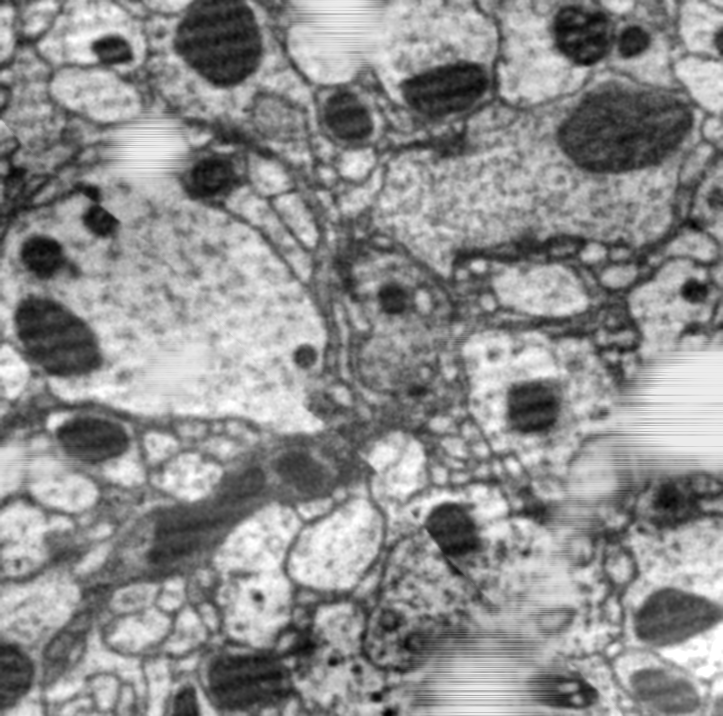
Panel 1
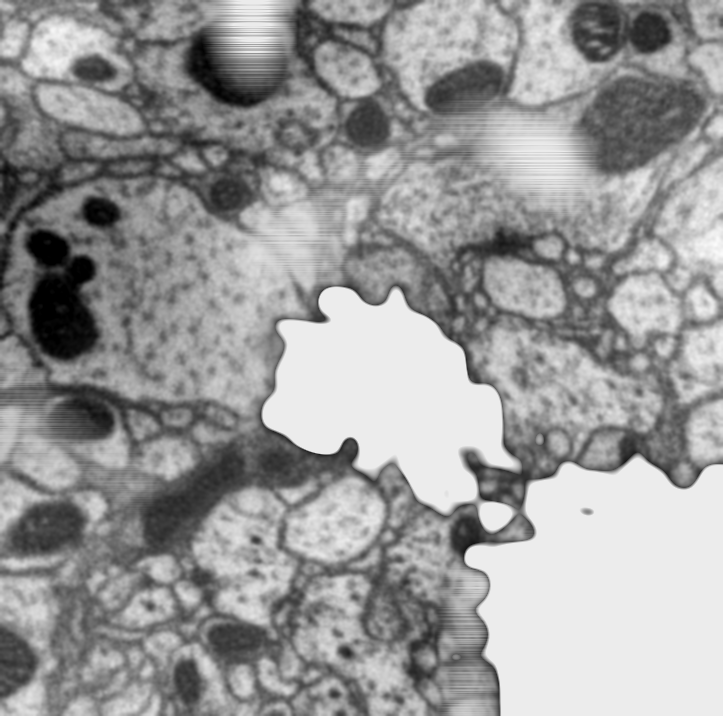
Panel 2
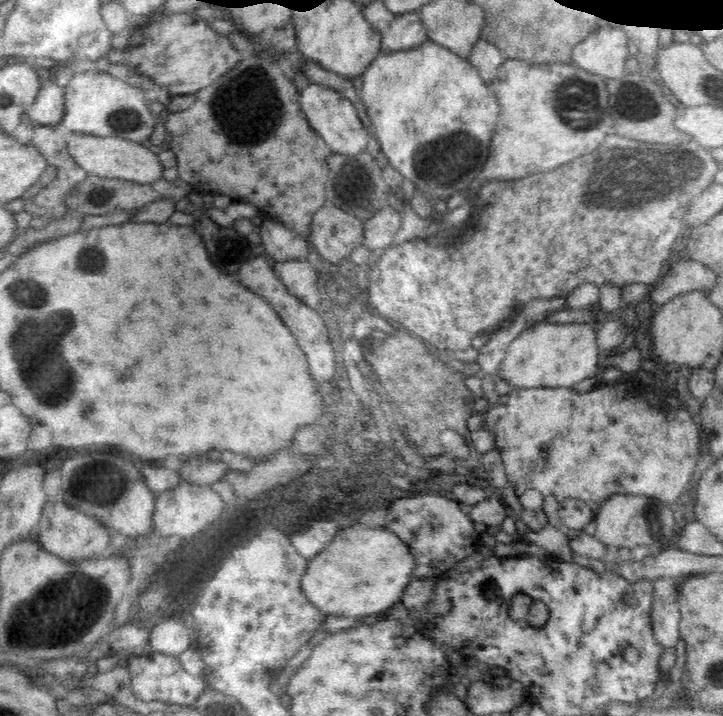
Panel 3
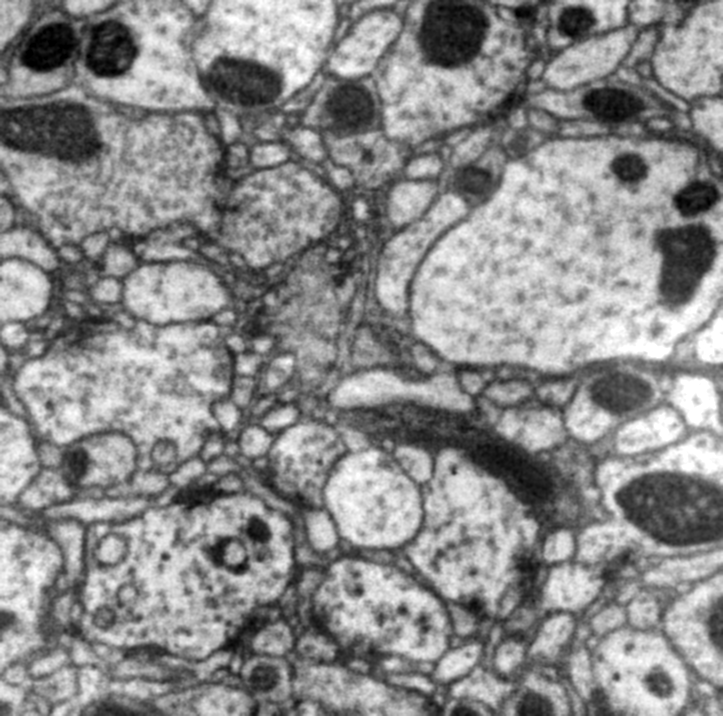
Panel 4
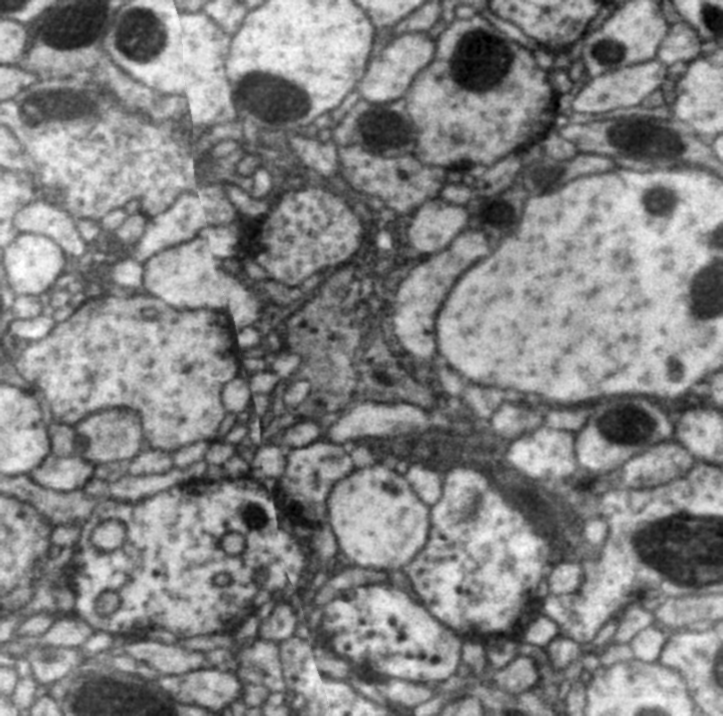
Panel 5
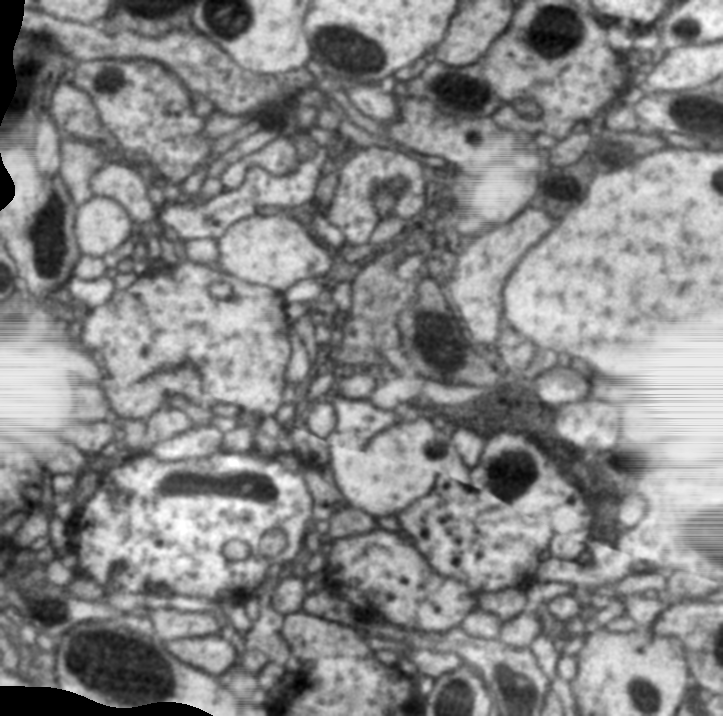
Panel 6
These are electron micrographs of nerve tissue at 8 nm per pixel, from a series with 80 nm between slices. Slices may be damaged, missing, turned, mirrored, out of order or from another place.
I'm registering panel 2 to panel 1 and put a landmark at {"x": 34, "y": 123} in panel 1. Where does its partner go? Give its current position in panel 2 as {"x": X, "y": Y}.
{"x": 34, "y": 145}

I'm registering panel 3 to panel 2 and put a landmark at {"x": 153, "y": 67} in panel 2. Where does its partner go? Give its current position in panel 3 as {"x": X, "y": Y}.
{"x": 175, "y": 119}

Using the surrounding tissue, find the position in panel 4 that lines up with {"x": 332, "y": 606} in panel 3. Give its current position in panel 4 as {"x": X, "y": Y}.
{"x": 402, "y": 543}

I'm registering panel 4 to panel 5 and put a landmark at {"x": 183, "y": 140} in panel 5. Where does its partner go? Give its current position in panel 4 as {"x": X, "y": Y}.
{"x": 163, "y": 153}

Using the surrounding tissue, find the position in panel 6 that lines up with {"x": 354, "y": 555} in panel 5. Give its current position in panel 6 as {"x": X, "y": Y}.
{"x": 361, "y": 506}

